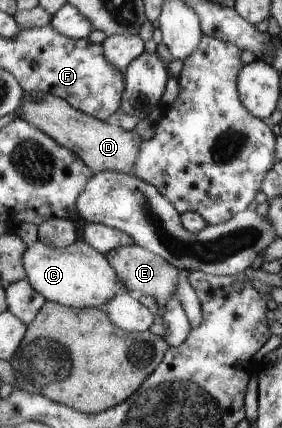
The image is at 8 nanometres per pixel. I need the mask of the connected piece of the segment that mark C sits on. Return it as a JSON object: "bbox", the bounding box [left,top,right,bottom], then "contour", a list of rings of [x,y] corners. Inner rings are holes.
{"bbox":[23,239,128,309],"contour":[[[82,239],[64,249],[56,249],[37,240],[24,252],[23,265],[30,285],[42,294],[45,301],[60,302],[73,308],[100,309],[110,303],[112,297],[128,292],[128,287],[107,261],[107,256]]]}

